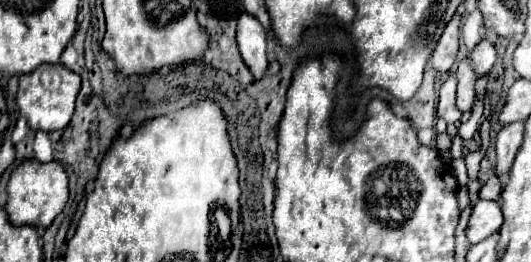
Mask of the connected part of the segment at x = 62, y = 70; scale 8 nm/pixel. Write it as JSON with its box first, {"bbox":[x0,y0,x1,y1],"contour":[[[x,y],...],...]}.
{"bbox":[16,64,80,130],"contour":[[[42,64],[30,74],[22,74],[18,80],[16,102],[20,112],[26,116],[32,130],[60,130],[74,114],[74,100],[80,88],[80,76],[62,64]]]}

